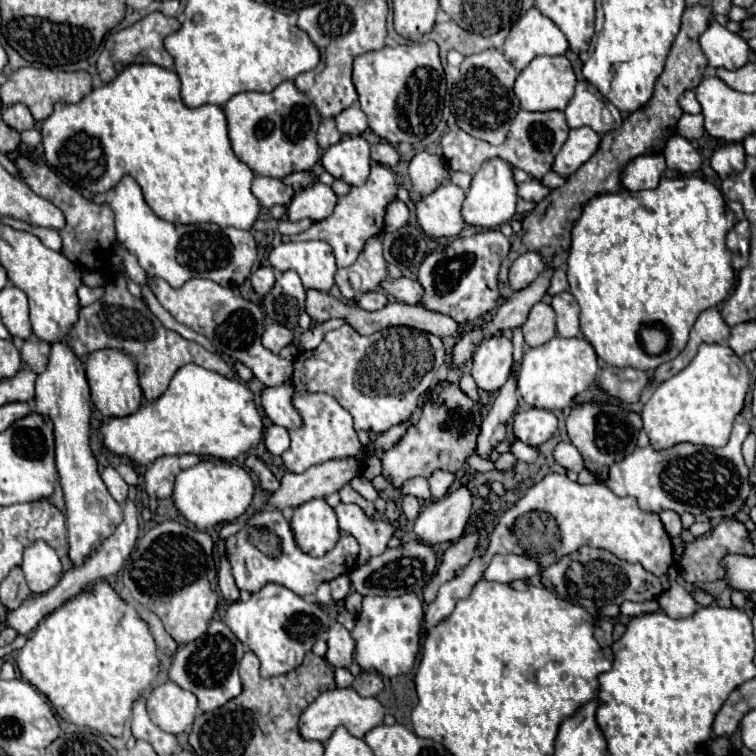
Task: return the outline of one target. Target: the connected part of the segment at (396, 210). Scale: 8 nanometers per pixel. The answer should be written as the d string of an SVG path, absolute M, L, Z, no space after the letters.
M396 200L388 206L388 212L386 212L386 232L392 232L392 230L398 230L402 228L406 222L408 222L408 216L410 216L410 210L404 202Z

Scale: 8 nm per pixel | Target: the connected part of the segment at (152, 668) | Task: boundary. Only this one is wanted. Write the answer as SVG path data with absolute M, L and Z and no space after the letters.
M96 582L40 622L26 646L18 652L16 666L22 678L50 700L62 720L98 730L102 734L122 736L124 724L132 712L132 702L142 692L150 690L160 670L160 658L150 630L140 620L134 606L126 604L106 582Z

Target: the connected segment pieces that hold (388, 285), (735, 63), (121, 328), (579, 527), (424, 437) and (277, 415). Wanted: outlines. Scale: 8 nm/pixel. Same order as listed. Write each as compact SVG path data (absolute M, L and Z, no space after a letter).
M398 278L398 280L384 280L382 288L396 296L396 300L402 300L406 304L420 306L422 304L422 286L412 278Z
M716 20L710 22L708 30L700 36L700 48L708 58L708 66L738 70L748 62L750 46L740 36L720 26Z
M122 274L110 280L110 284L106 284L106 296L100 302L80 308L78 324L68 334L68 346L74 350L78 358L84 358L90 352L102 348L122 350L128 356L132 356L136 360L140 388L148 402L156 400L158 396L162 396L162 392L166 392L172 376L176 374L178 368L182 368L182 364L194 362L226 378L234 378L236 374L234 366L228 364L222 356L212 354L206 348L198 346L196 342L184 340L178 332L164 328L160 320L144 306L144 302L128 292L126 278Z
M548 474L540 482L536 482L518 500L518 504L500 518L498 526L490 536L490 546L486 554L482 558L472 558L472 562L464 568L460 576L452 578L438 590L436 600L426 606L426 630L446 620L454 610L456 600L466 598L470 594L494 554L528 554L538 560L542 568L546 568L554 560L560 560L562 556L572 554L582 546L604 548L616 554L620 560L640 562L654 576L666 576L668 568L674 564L672 542L658 514L642 512L632 496L620 498L604 484L584 486L560 474Z
M440 380L428 390L428 398L422 404L422 416L412 424L402 440L394 448L382 454L382 474L392 482L394 488L414 476L428 478L434 470L458 472L464 466L464 460L474 454L476 438L480 432L482 412L480 404L466 396L456 384Z
M290 382L276 388L264 388L262 392L264 412L274 424L286 430L294 430L302 426L302 416L298 416L298 410L292 404L292 396L294 396L294 386Z

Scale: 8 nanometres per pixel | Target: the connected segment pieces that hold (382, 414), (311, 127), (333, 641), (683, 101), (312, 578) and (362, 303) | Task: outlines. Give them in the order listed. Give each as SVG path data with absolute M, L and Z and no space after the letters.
M344 324L342 328L328 332L316 350L300 352L294 358L292 382L296 390L324 392L334 396L336 402L352 414L356 432L366 430L372 434L382 434L396 424L408 422L408 418L420 406L426 390L432 386L440 366L444 364L444 356L446 356L444 344L438 336L420 332L410 326L392 326L370 336L360 336L352 326Z
M282 82L272 92L242 92L224 104L228 120L228 138L234 154L256 176L284 178L292 172L312 170L320 158L316 132L320 114L306 94L298 92L294 82Z
M332 624L328 630L326 660L334 668L350 668L354 662L354 638L342 624Z
M692 90L684 92L678 102L680 102L680 108L682 108L686 114L700 114L700 104L698 104L698 100L696 100L696 96L694 96Z
M264 510L264 512L258 512L252 516L250 524L254 526L254 530L260 530L260 528L266 528L270 532L274 532L274 536L280 540L280 554L278 556L268 556L264 552L260 552L250 540L248 540L248 528L230 536L226 540L226 552L228 552L228 560L230 560L230 566L232 566L232 576L236 580L236 586L240 590L246 590L246 592L258 592L264 584L268 582L274 582L274 584L282 584L286 588L290 588L292 592L296 592L298 596L306 598L306 596L312 596L316 594L318 586L322 582L330 582L332 578L340 576L340 574L346 574L354 568L356 564L356 558L358 558L358 542L354 540L354 536L350 534L342 534L338 544L332 548L332 554L326 554L322 558L314 558L314 556L308 556L304 554L298 546L296 546L296 540L294 540L294 534L292 534L292 528L290 528L290 522L284 520L282 512L278 510Z
M366 292L366 294L362 294L362 296L358 296L358 306L362 308L362 310L368 310L368 312L374 312L374 310L380 310L380 308L384 308L388 304L388 300L386 300L386 296L382 294L382 292Z

